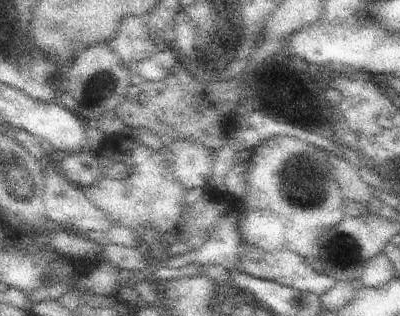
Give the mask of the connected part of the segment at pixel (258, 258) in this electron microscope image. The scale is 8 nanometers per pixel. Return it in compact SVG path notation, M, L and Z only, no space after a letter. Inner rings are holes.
M241 245L241 256L239 262L243 264L245 273L251 276L275 281L279 284L300 290L301 292L313 292L319 296L323 296L327 290L331 290L335 286L336 280L325 273L316 271L300 254L290 250L275 250L275 252L267 252L258 248L251 248L249 245Z

